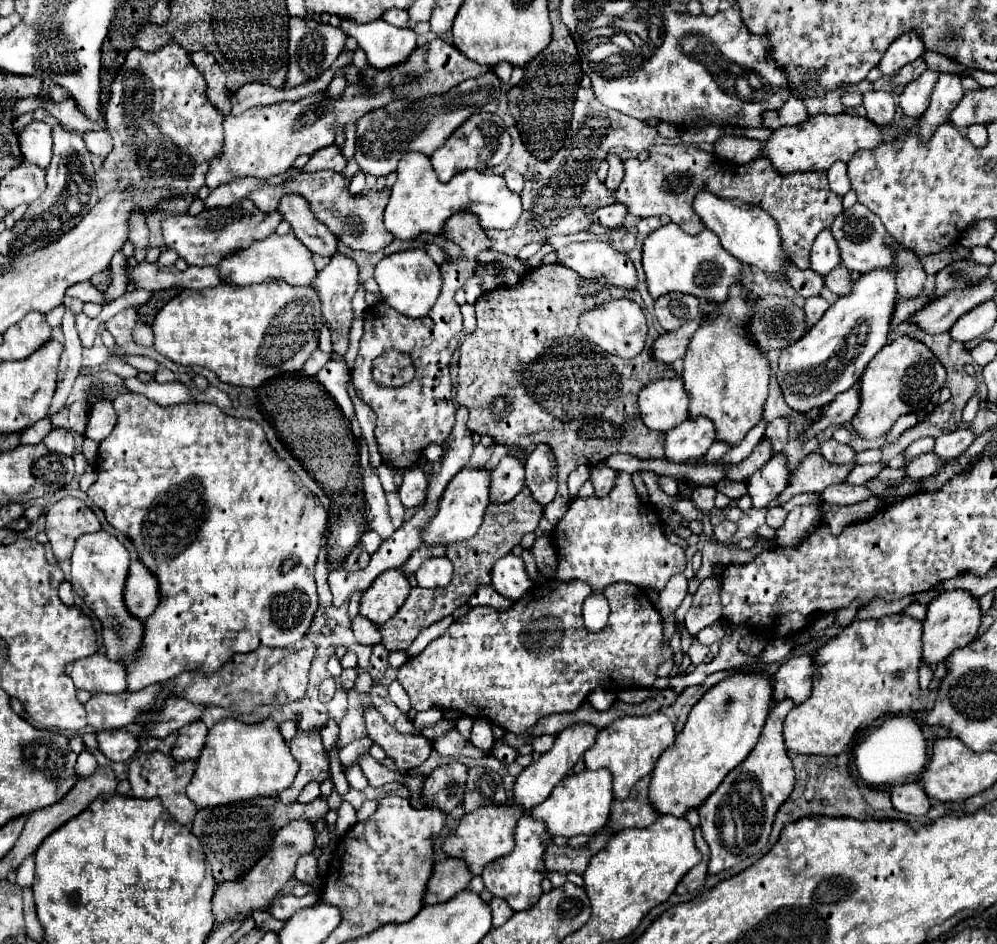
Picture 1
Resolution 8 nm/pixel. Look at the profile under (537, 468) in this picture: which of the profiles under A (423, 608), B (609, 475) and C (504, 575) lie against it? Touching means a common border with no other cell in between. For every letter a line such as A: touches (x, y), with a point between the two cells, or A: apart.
A: touches (533, 495)
B: apart
C: apart

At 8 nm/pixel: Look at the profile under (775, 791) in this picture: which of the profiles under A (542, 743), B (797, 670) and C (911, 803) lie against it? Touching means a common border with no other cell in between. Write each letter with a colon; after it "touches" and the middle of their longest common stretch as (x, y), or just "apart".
A: apart
B: touches (787, 697)
C: apart

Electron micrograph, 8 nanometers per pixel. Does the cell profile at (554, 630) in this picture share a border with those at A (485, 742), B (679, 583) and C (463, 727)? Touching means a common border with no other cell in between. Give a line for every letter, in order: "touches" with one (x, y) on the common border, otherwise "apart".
A: touches (485, 719)
B: touches (658, 610)
C: touches (470, 716)

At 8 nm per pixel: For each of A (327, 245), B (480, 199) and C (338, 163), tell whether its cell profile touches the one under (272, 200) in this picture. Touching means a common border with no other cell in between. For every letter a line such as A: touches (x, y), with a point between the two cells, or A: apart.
A: touches (311, 211)
B: touches (383, 214)
C: touches (321, 170)

